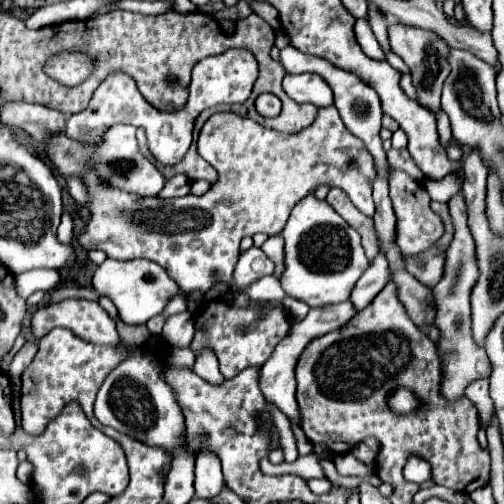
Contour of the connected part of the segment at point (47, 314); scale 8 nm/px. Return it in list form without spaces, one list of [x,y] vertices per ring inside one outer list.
[[[65,300],[65,302],[59,302],[59,304],[43,306],[43,308],[39,308],[31,316],[31,330],[33,330],[35,338],[41,338],[45,332],[49,332],[49,330],[53,330],[57,326],[71,330],[75,336],[81,336],[89,344],[103,344],[103,346],[123,344],[123,340],[117,334],[115,322],[109,318],[109,314],[97,302],[89,302],[89,300]]]

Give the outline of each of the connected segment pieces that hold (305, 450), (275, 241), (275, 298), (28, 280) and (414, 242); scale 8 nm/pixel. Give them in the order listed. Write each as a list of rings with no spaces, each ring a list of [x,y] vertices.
[[[291,421],[291,428],[296,439],[296,445],[299,455],[303,456],[309,454],[313,449],[313,445],[309,440],[307,440],[307,437],[305,436],[301,427]]]
[[[281,234],[269,236],[269,240],[261,246],[261,250],[275,262],[275,276],[281,276],[281,272],[283,272],[283,238],[281,238]]]
[[[265,276],[257,280],[251,288],[245,290],[245,294],[253,300],[263,300],[263,302],[281,302],[285,298],[279,278],[273,278],[273,276]]]
[[[31,270],[25,274],[15,276],[15,284],[17,284],[17,294],[27,300],[33,292],[37,290],[45,290],[45,282],[47,282],[47,292],[51,288],[57,286],[57,282],[61,280],[57,270]]]
[[[389,168],[389,196],[393,202],[393,210],[397,216],[397,244],[403,252],[403,256],[411,258],[417,254],[423,254],[425,250],[429,250],[431,246],[435,246],[435,242],[441,238],[443,234],[443,222],[441,218],[429,208],[429,194],[423,188],[423,184],[419,184],[417,180],[409,178],[403,170]]]

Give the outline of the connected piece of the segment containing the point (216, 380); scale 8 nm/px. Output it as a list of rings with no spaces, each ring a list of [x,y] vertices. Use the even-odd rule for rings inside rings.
[[[209,350],[201,352],[201,356],[197,356],[193,370],[197,376],[205,378],[205,382],[213,382],[215,386],[221,386],[221,382],[225,382],[225,378],[219,374],[219,362],[217,362],[215,354]]]

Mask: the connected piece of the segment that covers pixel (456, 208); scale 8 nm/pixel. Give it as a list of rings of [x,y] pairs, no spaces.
[[[455,194],[449,202],[451,218],[455,224],[455,238],[447,250],[447,260],[445,260],[445,276],[443,280],[433,288],[433,296],[437,302],[437,316],[435,324],[441,332],[441,342],[439,350],[443,350],[443,388],[441,392],[445,398],[455,400],[463,396],[463,390],[469,382],[477,378],[487,378],[491,372],[489,358],[481,346],[477,346],[471,338],[471,312],[469,312],[469,292],[473,284],[479,278],[479,270],[475,264],[475,244],[471,238],[471,232],[467,228],[467,212],[465,212],[465,200],[463,194]]]

